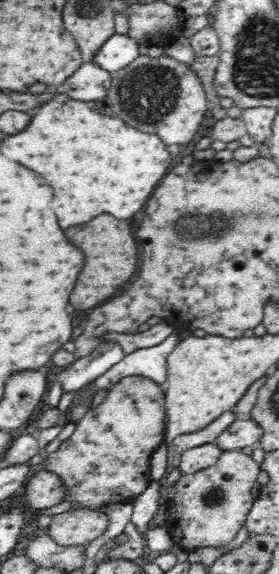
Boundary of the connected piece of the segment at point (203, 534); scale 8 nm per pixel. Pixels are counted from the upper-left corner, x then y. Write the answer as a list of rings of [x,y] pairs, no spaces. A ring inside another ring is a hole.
[[[223,450],[216,464],[194,474],[185,474],[176,484],[175,498],[167,502],[166,528],[172,541],[190,551],[198,547],[226,546],[245,525],[255,501],[251,494],[261,468],[241,450]]]

